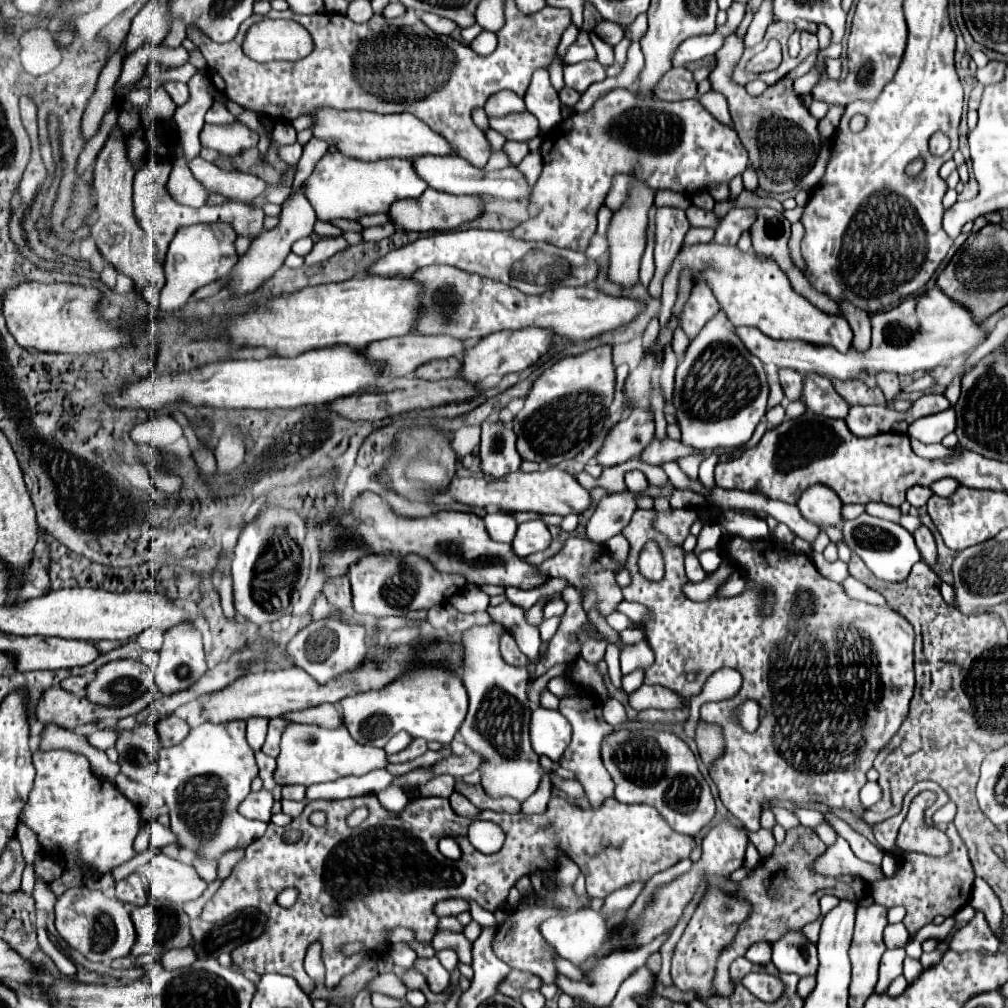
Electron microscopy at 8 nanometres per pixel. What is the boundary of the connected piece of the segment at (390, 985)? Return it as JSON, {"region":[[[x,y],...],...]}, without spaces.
{"region":[[[395,975],[375,977],[375,979],[369,983],[369,989],[371,989],[371,991],[385,993],[385,995],[391,995],[391,997],[405,997],[405,993],[407,993],[407,985],[405,985],[399,977],[395,977]]]}

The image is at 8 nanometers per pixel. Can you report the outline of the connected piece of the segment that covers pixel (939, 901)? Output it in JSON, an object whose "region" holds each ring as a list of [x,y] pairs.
{"region":[[[949,823],[949,841],[951,841],[951,851],[945,857],[929,857],[923,853],[905,853],[905,857],[903,853],[897,855],[899,871],[895,873],[895,877],[883,879],[871,889],[875,903],[881,903],[883,907],[903,905],[907,909],[903,923],[911,935],[915,935],[923,925],[931,923],[933,917],[937,915],[943,915],[943,917],[955,915],[963,905],[967,905],[971,897],[975,873],[973,873],[965,843],[961,841],[953,823]]]}

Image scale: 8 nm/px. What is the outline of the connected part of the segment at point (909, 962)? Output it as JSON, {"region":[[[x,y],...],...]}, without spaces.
{"region":[[[911,957],[905,959],[905,971],[903,971],[903,975],[905,975],[907,983],[915,981],[915,979],[921,975],[921,971],[923,971],[923,967],[921,967],[919,959],[911,959]]]}

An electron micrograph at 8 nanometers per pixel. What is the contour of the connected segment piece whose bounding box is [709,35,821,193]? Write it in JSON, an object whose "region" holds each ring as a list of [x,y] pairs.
{"region":[[[735,35],[725,39],[725,45],[717,53],[717,67],[709,75],[711,87],[723,93],[729,101],[729,111],[733,123],[737,127],[739,139],[749,153],[749,161],[759,177],[759,187],[767,193],[785,193],[799,185],[801,177],[809,173],[811,165],[817,161],[817,153],[821,149],[821,139],[817,131],[817,119],[809,115],[803,101],[797,93],[793,93],[793,81],[781,79],[779,83],[767,87],[767,91],[759,97],[749,97],[747,91],[737,85],[731,75],[743,53],[743,41]]]}

